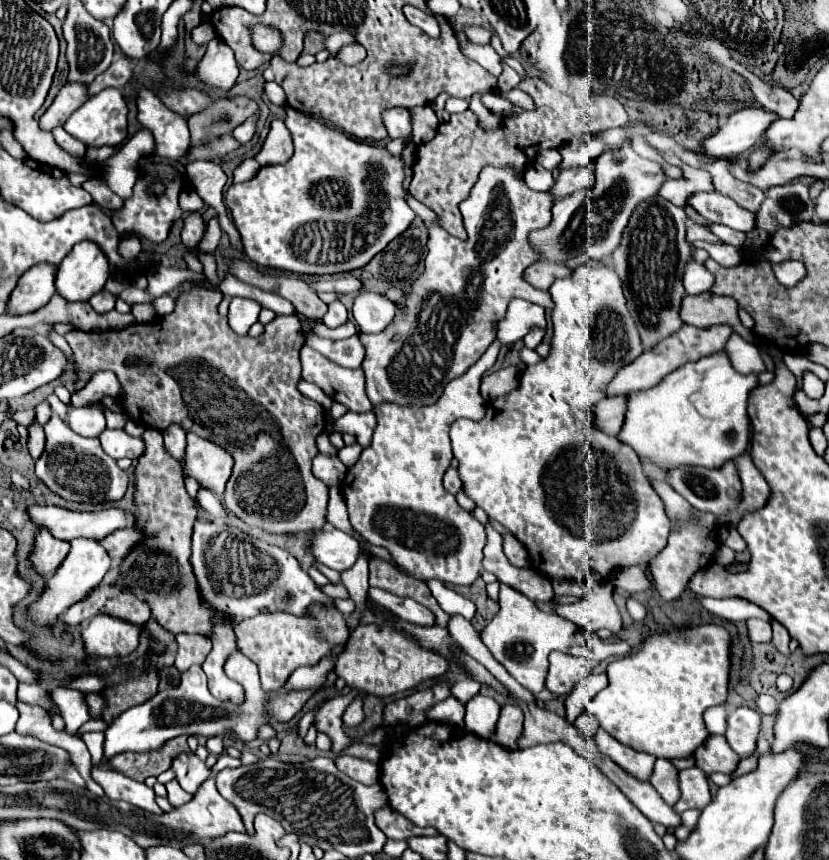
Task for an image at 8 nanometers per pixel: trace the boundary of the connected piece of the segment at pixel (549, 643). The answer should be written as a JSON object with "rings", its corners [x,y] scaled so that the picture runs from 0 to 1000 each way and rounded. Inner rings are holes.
{"rings":[[[604,681],[602,705],[604,705],[604,709],[600,712],[600,716],[580,735],[580,744],[590,753],[595,765],[600,770],[604,770],[609,774],[609,779],[638,805],[648,807],[657,800],[662,758],[674,756],[686,763],[715,763],[713,751],[708,747],[708,735],[703,730],[698,730],[696,726],[691,726],[677,716],[657,714],[657,712],[648,709],[645,702],[628,688],[624,688],[614,681]]]}

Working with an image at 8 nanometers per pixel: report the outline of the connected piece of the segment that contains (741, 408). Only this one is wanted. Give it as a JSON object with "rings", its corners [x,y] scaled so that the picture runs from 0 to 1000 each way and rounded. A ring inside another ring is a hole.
{"rings":[[[875,409],[829,421],[805,435],[800,444],[783,453],[764,456],[756,460],[756,481],[752,500],[744,505],[747,514],[761,519],[773,537],[793,542],[797,549],[814,547],[819,542],[850,542],[867,544],[877,535],[887,535],[903,521],[903,486],[901,486],[901,458],[913,449],[911,435],[891,435],[882,428]]]}

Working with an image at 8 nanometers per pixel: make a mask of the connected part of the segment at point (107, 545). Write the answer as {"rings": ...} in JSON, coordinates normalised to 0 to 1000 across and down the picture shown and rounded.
{"rings":[[[144,614],[139,621],[131,621],[129,626],[119,628],[119,633],[134,644],[134,649],[148,649],[165,630],[172,628],[172,621],[163,614]]]}

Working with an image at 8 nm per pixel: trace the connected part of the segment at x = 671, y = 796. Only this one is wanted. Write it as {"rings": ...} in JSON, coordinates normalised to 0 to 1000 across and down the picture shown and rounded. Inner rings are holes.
{"rings":[[[795,881],[790,886],[790,895],[788,895],[788,902],[783,905],[783,909],[788,912],[788,916],[795,921],[795,926],[807,937],[812,937],[821,928],[819,907],[817,907],[817,893],[807,884]]]}

